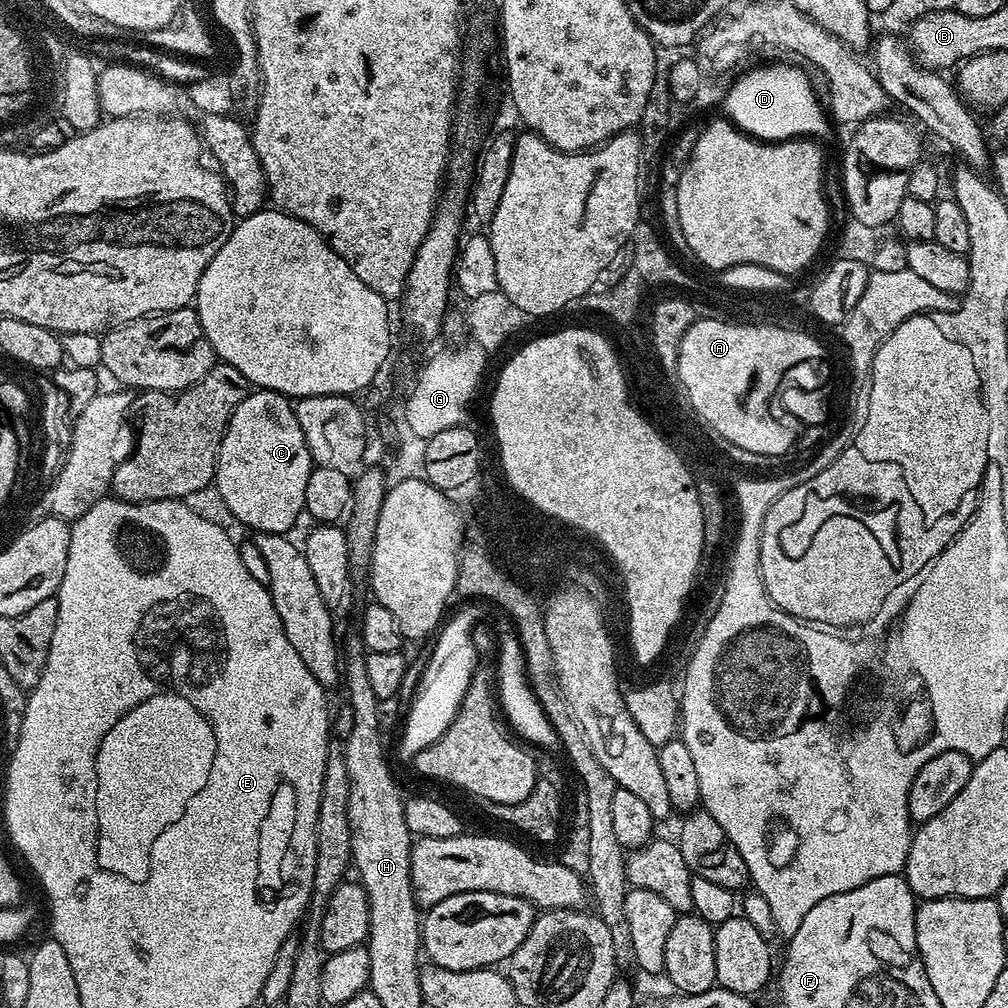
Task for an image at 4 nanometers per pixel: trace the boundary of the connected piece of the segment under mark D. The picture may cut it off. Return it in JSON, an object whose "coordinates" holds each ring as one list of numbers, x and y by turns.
{"coordinates":[[772,62,754,66,730,85,722,101,725,117,753,139,765,142,797,138,823,140,828,137,833,123,818,102,815,87,806,72,788,63]]}

